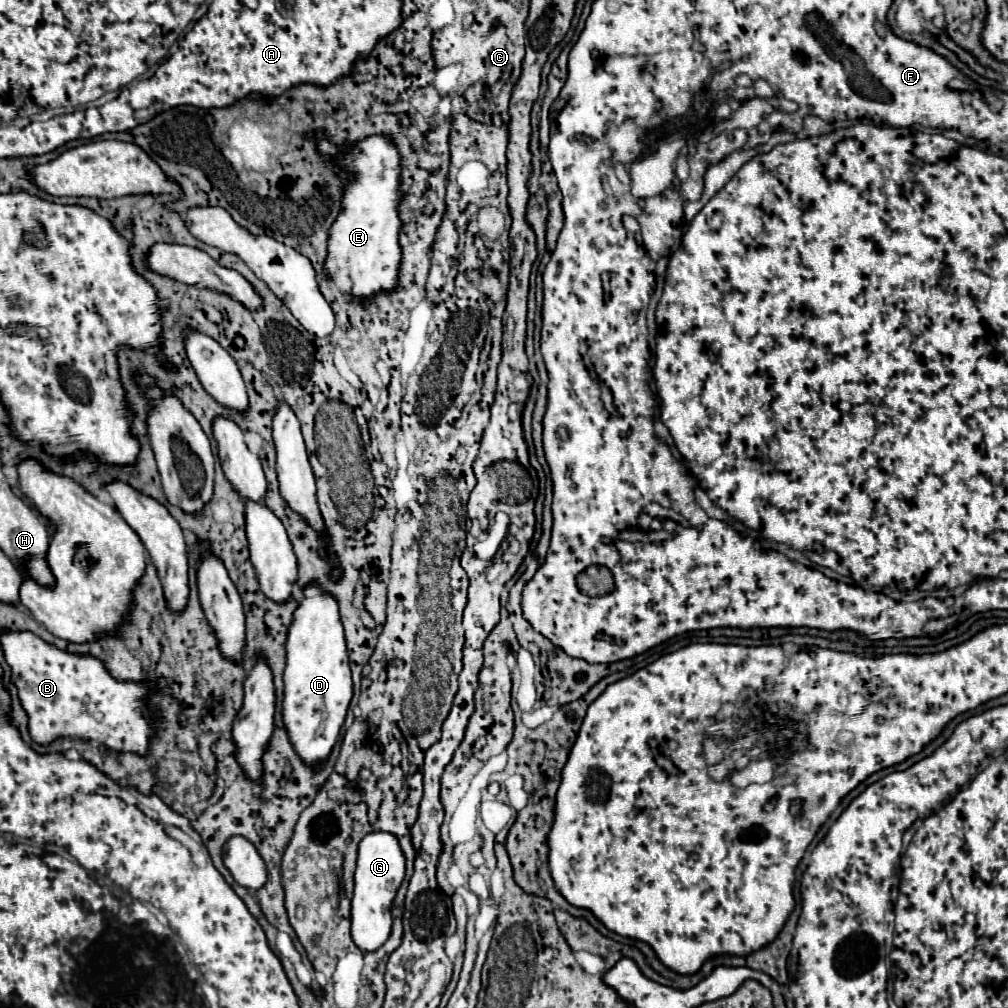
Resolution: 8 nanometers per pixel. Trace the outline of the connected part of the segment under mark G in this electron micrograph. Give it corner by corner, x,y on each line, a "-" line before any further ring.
372,831
358,847
358,867
356,867
356,887
352,897
352,939
362,951
376,951
384,945
390,935
390,907
396,891
406,875
406,857
400,849
400,841
394,833

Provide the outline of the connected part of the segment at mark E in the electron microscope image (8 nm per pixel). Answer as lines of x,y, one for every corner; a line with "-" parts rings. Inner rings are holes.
316,133
318,149
324,155
336,155
338,165
336,173
346,179
344,191
344,211
336,219
330,231
328,241
328,259
326,273
338,271
338,267
348,267
352,277
352,295
358,301
376,295
378,291
392,291
398,285
398,265
400,265
400,245
398,233
402,229
402,221
398,219
398,203
400,203
400,155
396,147
384,137
374,135
356,143
352,151
340,151
336,145
326,141
322,133
-
354,171
354,181
348,181
348,173

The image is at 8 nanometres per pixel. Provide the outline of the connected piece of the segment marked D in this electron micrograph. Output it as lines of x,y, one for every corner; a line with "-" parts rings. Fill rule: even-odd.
308,585
294,613
286,641
288,661
284,671
282,717
292,747
304,765
320,767
338,741
340,727
352,699
352,679
338,603
318,585

